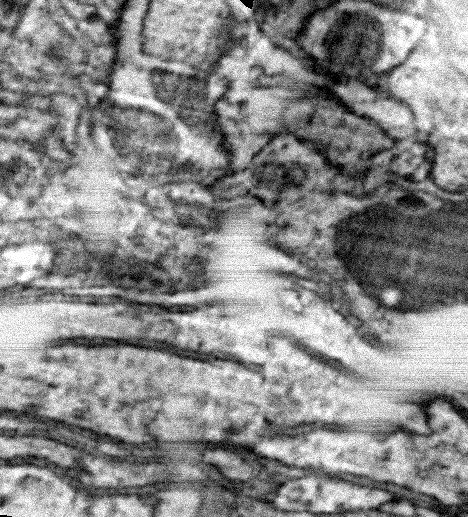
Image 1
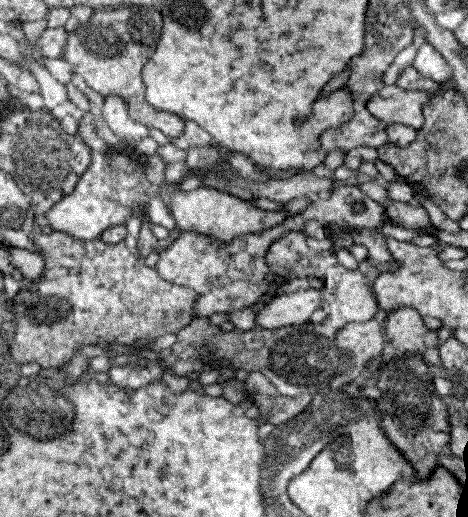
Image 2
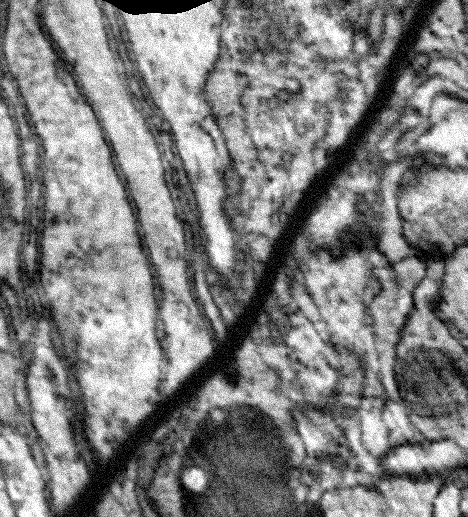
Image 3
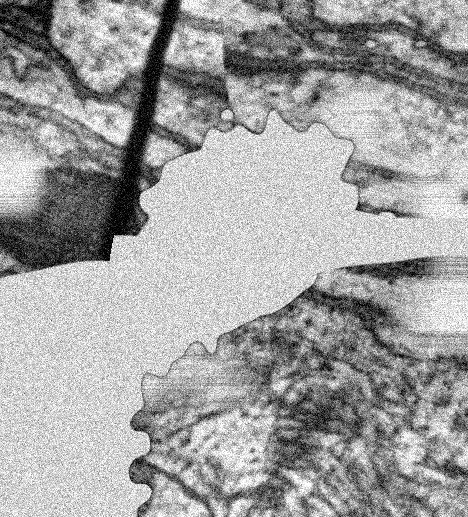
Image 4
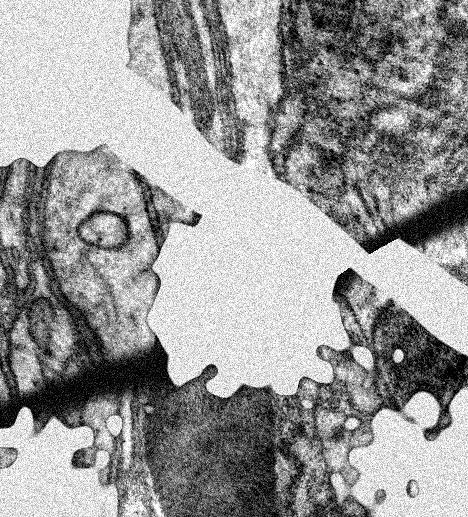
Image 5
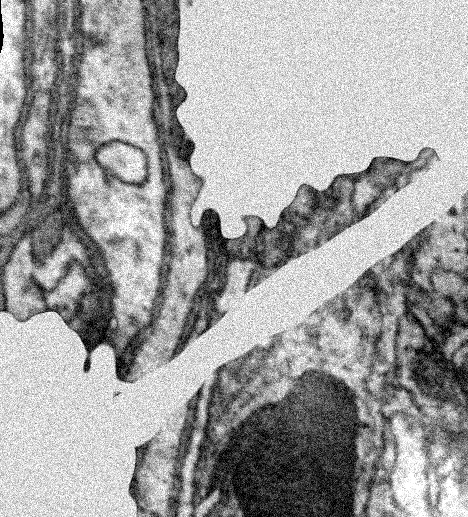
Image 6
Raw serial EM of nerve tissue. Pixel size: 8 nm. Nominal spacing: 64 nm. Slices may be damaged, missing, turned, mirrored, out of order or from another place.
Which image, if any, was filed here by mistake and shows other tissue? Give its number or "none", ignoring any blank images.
2

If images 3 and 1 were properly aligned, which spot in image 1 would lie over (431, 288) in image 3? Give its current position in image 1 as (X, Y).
(263, 19)

